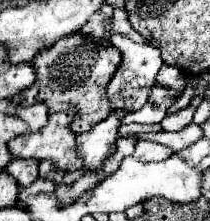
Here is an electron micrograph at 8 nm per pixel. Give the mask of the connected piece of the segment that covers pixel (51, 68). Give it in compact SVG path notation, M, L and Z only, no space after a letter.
M83 33L61 37L57 43L53 43L53 47L43 49L33 59L33 69L37 75L37 101L43 101L47 107L77 107L71 129L75 133L85 133L111 113L105 87L109 85L109 79L113 79L119 63L119 49L113 45L103 45L103 39Z

